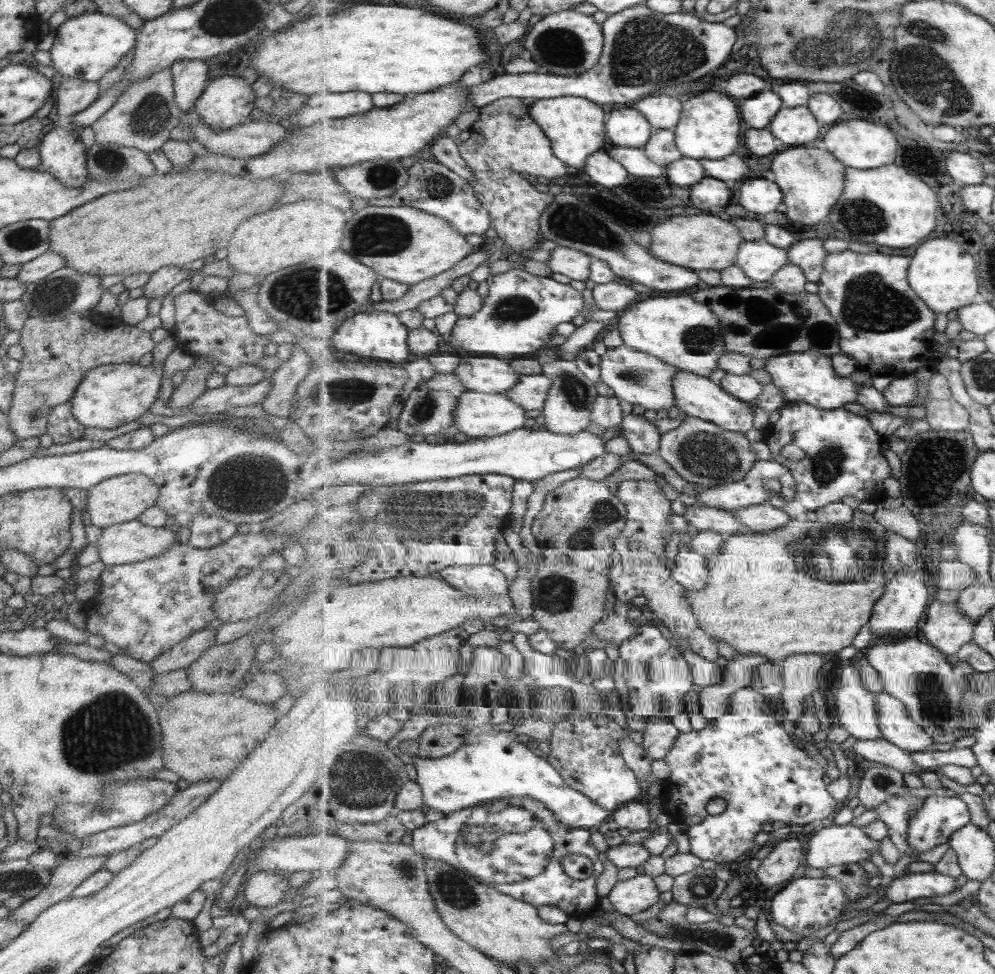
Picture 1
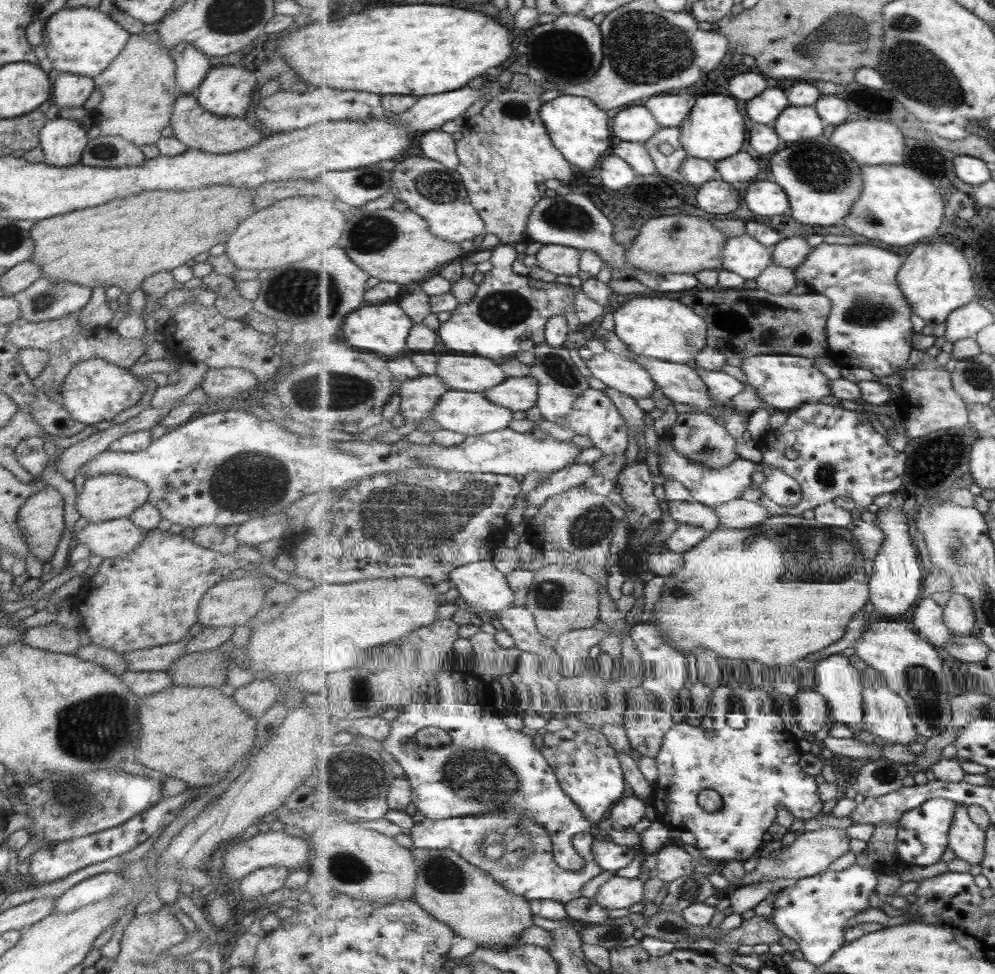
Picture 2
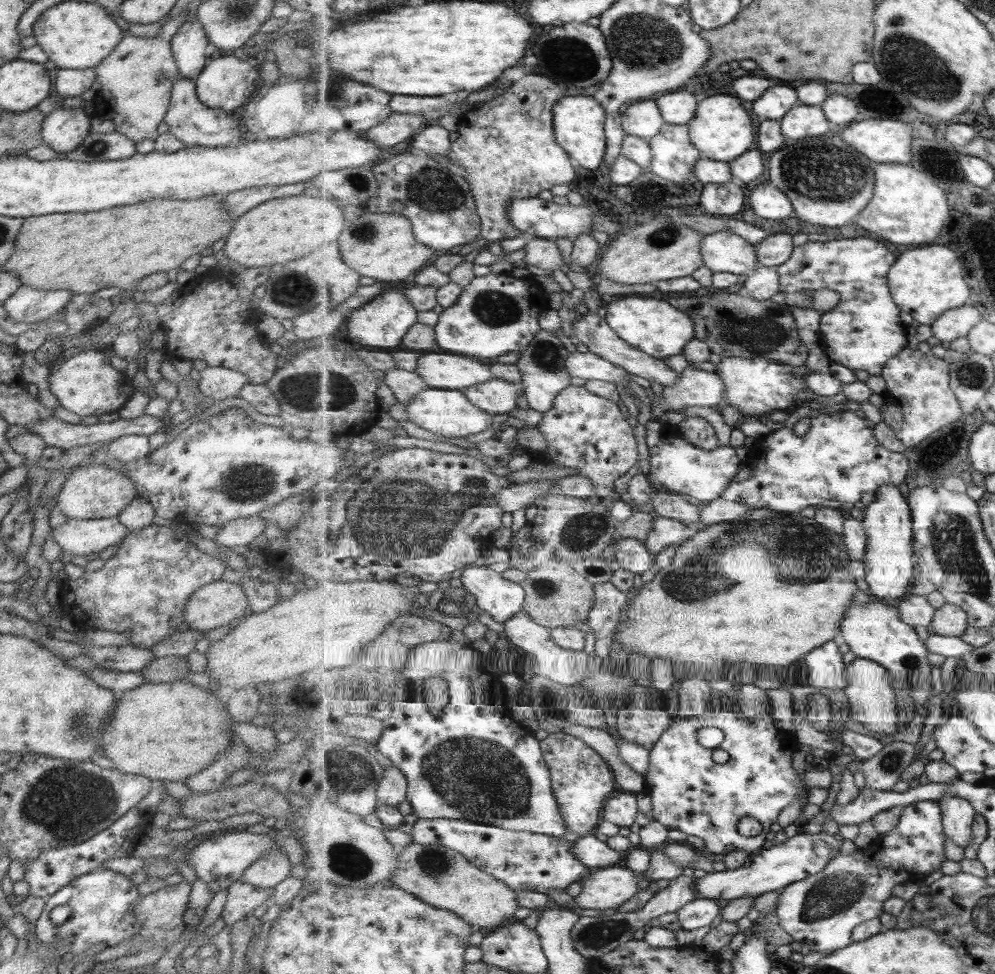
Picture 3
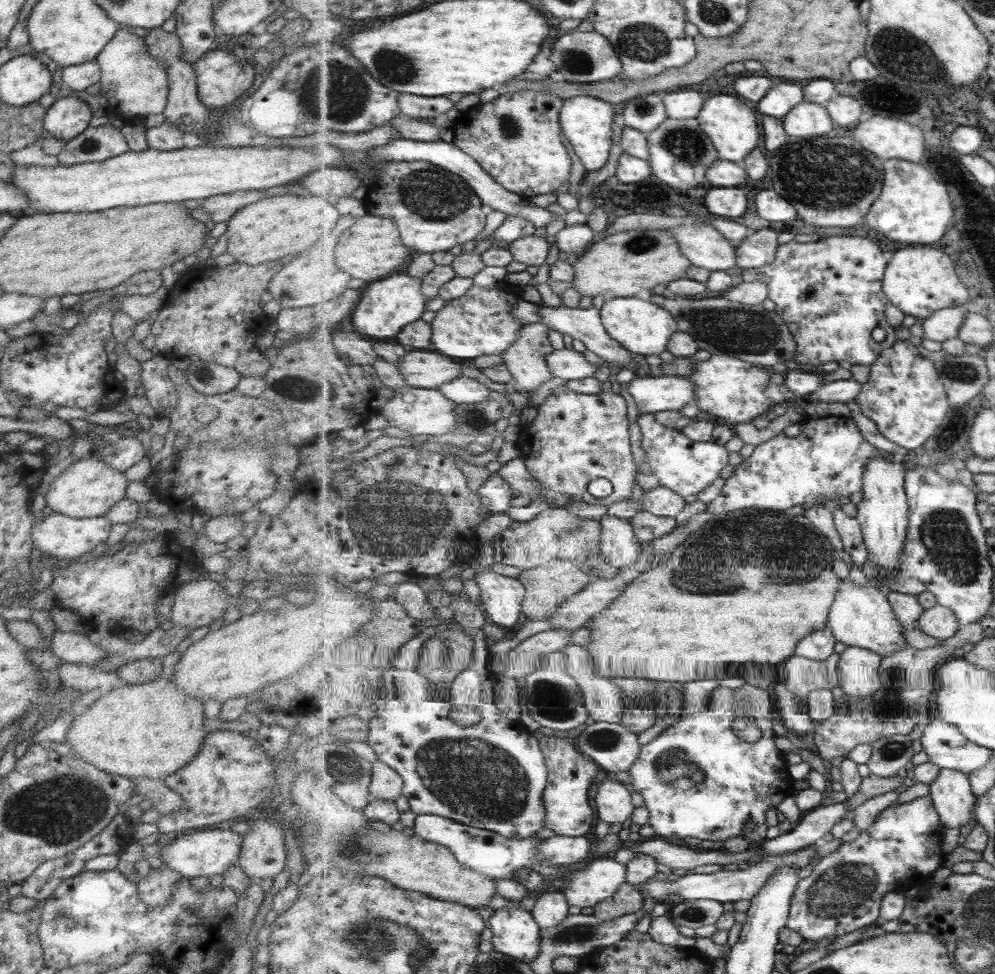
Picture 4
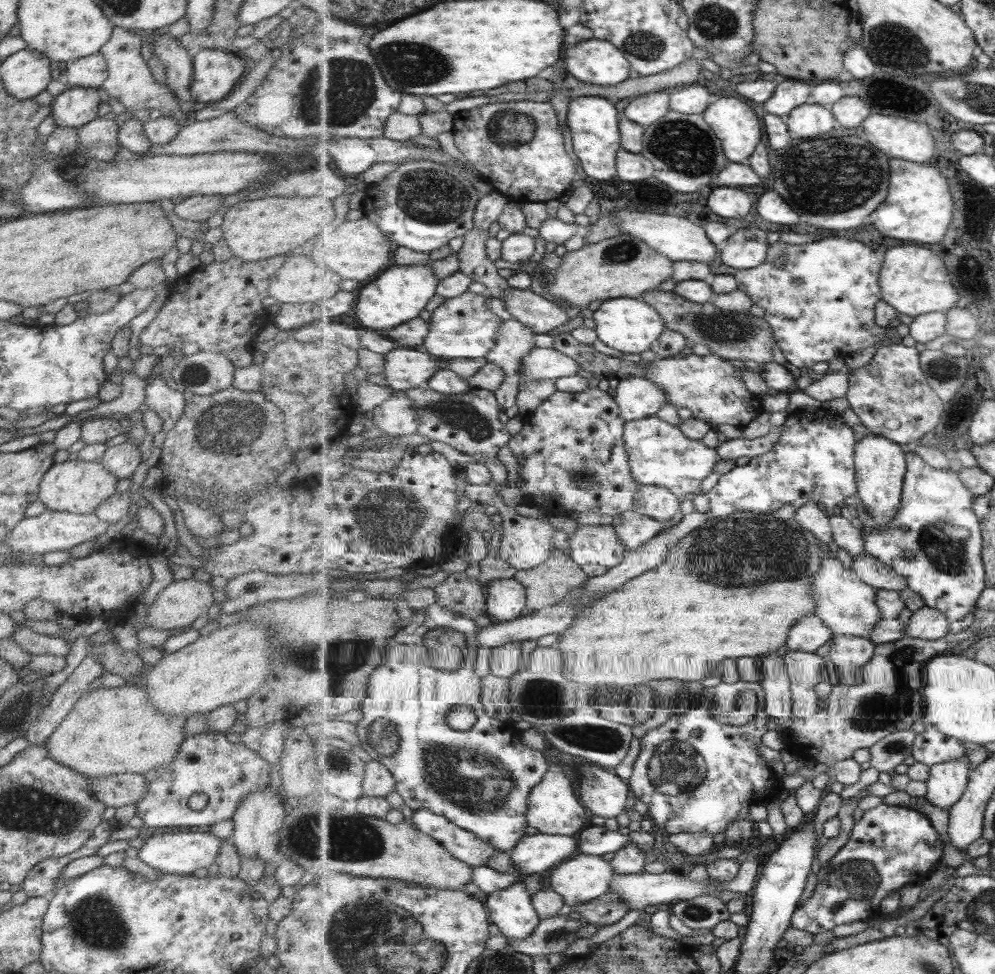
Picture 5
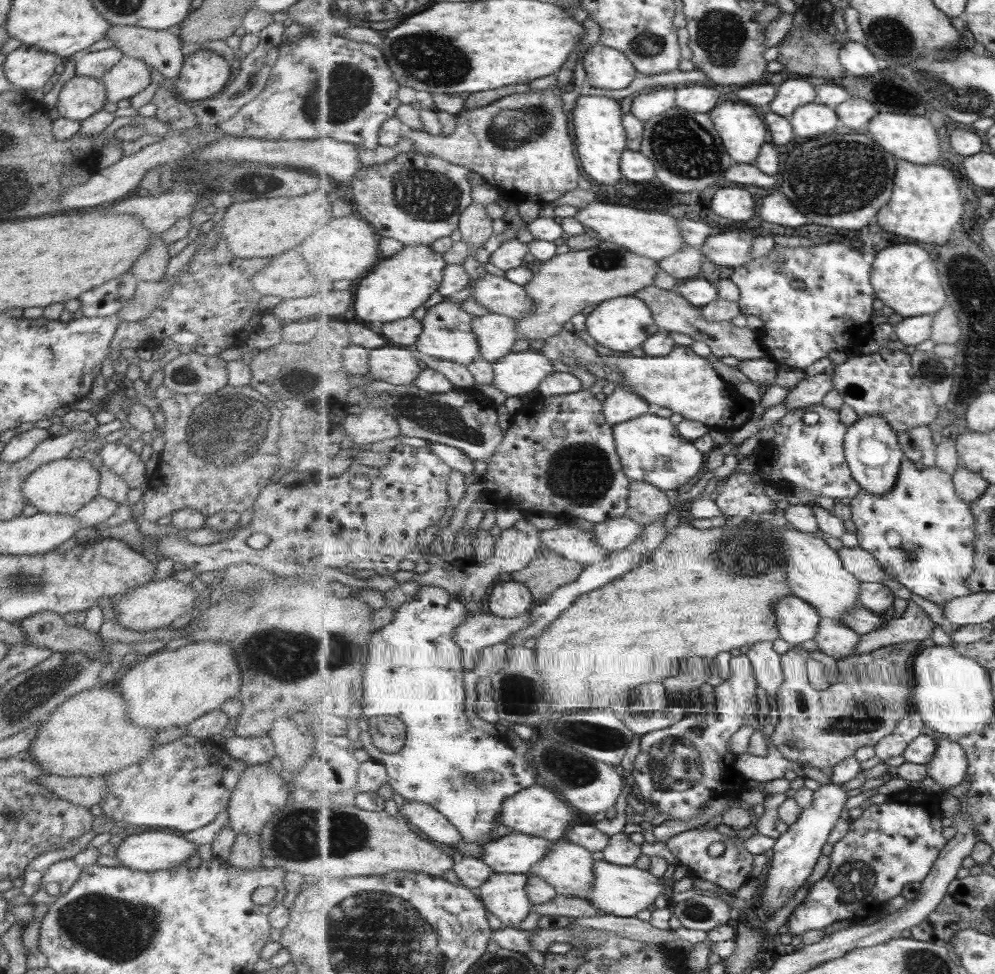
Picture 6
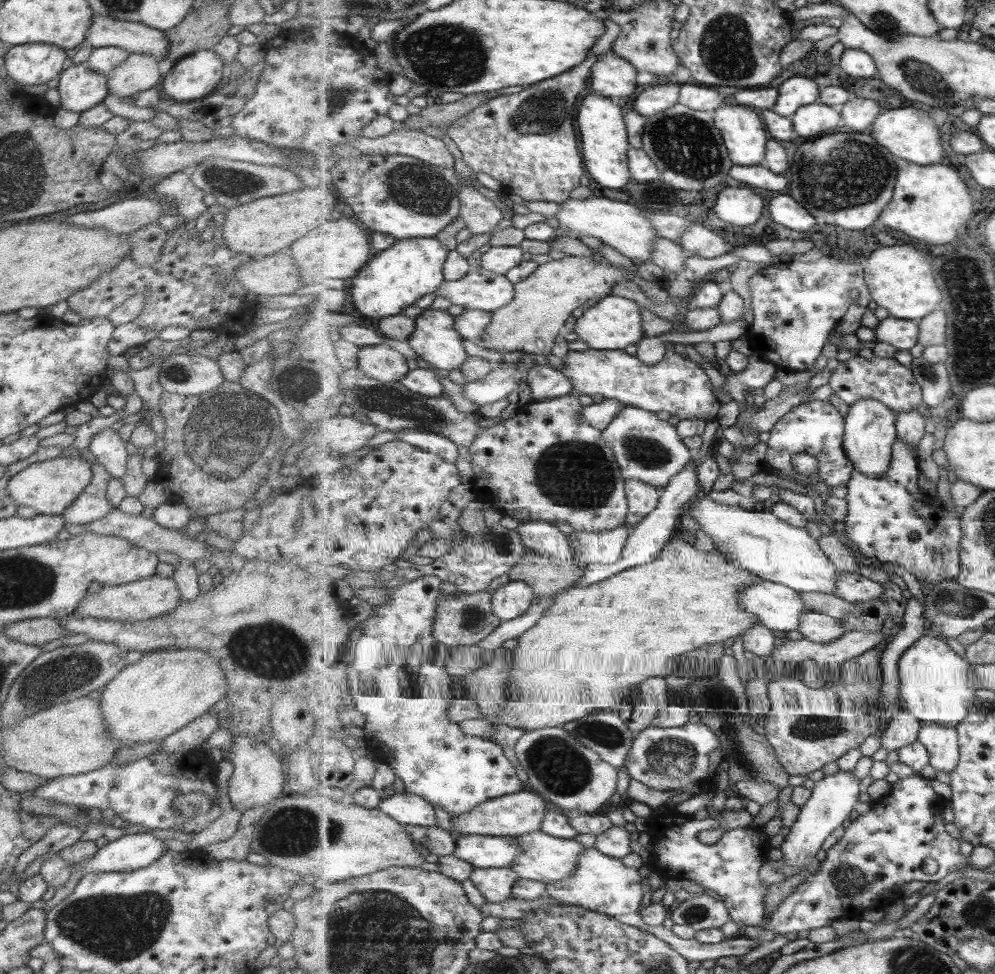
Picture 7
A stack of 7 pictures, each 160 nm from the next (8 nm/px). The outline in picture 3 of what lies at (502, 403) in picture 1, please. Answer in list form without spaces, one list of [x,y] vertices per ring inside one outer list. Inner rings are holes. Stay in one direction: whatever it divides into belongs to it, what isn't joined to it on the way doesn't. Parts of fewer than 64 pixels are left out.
[[[428,388],[416,394],[406,407],[408,420],[415,425],[443,437],[464,437],[469,434],[479,434],[489,428],[493,422],[493,414],[477,408],[466,397],[466,393],[456,390]]]

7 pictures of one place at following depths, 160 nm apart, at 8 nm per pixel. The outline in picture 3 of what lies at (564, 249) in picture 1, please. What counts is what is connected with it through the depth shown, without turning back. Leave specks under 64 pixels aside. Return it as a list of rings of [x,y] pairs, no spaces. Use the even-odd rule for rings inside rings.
[[[527,238],[523,248],[527,251],[527,256],[525,256],[523,263],[545,269],[546,271],[557,270],[563,264],[563,254],[559,252],[557,244],[551,239]]]

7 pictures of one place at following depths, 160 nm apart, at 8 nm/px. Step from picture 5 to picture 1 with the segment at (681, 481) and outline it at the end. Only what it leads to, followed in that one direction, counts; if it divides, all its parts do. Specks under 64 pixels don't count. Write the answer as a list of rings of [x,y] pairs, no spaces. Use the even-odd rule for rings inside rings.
[[[772,458],[755,463],[754,466],[751,467],[751,470],[746,474],[745,479],[735,481],[734,483],[721,483],[717,487],[704,487],[703,485],[695,484],[694,490],[696,490],[696,497],[703,505],[736,512],[736,510],[739,510],[740,508],[765,503],[769,500],[769,497],[774,493],[767,489],[765,484],[763,484],[763,480],[765,479],[778,480],[783,486],[785,486],[785,496],[787,496],[787,498],[796,497],[798,482],[793,476],[791,469],[783,466],[783,464]]]

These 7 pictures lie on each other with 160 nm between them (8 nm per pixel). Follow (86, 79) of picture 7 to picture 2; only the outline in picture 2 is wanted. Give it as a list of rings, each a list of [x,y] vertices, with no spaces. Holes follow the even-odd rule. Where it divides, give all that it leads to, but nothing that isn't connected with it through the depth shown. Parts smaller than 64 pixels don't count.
[[[56,117],[54,120],[47,120],[39,132],[39,148],[43,151],[44,162],[56,167],[70,167],[80,162],[82,150],[87,144],[87,129],[77,120],[65,120]]]

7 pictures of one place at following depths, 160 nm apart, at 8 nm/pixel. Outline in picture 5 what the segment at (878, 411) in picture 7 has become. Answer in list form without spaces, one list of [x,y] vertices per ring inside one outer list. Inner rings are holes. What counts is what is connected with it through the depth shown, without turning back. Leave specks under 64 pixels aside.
[[[867,433],[855,447],[854,463],[858,477],[858,494],[870,515],[878,522],[879,532],[887,532],[902,503],[905,475],[908,469],[907,448],[877,433]]]

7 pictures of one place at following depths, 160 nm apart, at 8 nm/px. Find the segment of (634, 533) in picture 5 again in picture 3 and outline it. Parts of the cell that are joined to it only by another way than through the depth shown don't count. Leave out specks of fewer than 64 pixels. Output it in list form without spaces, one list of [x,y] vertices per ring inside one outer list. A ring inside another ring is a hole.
[[[657,516],[653,519],[653,532],[649,534],[646,547],[651,551],[651,554],[656,554],[678,542],[681,542],[682,545],[687,540],[684,539],[687,528],[688,526],[681,521]]]

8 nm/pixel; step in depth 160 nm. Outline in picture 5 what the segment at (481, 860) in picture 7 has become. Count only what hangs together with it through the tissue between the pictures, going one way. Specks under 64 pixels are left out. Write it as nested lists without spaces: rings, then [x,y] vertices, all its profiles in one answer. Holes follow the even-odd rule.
[[[537,833],[525,835],[511,850],[511,860],[522,874],[540,875],[544,870],[575,856],[578,841],[573,836]]]

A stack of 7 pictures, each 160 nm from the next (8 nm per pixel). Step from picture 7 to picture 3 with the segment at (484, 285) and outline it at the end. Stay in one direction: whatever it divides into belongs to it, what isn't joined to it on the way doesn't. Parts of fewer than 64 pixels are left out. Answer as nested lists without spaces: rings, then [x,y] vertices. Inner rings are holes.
[[[586,313],[579,317],[568,331],[569,334],[574,335],[581,344],[585,344],[588,351],[595,355],[601,356],[605,360],[611,361],[613,364],[625,368],[630,374],[643,377],[647,380],[652,380],[662,385],[663,387],[672,385],[679,377],[679,373],[675,373],[663,359],[657,359],[645,352],[638,350],[626,340],[623,340],[610,326],[609,323],[601,316],[592,313]]]

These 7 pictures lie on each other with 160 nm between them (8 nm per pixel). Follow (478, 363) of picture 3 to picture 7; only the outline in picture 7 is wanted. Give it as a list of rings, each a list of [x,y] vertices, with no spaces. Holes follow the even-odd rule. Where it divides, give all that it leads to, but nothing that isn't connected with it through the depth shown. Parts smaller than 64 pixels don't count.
[[[385,343],[361,347],[358,368],[369,378],[376,378],[386,383],[402,381],[411,370],[407,366],[407,358]]]

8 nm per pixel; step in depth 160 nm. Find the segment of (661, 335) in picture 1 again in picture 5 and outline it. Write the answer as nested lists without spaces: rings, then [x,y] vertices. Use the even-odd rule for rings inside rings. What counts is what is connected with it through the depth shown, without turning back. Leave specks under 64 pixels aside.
[[[623,297],[602,301],[600,307],[593,312],[595,332],[598,339],[607,347],[623,354],[641,354],[651,350],[654,342],[667,330],[666,321],[659,314],[654,305],[647,304],[641,298]]]

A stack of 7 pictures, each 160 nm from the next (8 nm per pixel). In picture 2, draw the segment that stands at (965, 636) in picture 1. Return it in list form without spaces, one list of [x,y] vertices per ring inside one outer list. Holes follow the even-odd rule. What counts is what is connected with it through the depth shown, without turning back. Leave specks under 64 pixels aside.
[[[924,596],[915,607],[912,623],[923,638],[943,648],[955,637],[945,624],[944,609],[928,596]]]

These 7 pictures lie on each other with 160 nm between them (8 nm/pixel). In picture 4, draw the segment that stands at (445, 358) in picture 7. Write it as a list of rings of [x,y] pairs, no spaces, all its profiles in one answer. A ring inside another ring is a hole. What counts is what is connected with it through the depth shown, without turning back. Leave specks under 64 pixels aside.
[[[505,280],[487,287],[473,285],[463,298],[446,302],[445,306],[437,312],[432,320],[432,350],[442,353],[453,360],[470,363],[479,356],[502,356],[513,343],[521,336],[522,328],[526,325],[525,320],[518,320],[513,315],[514,306],[523,302],[522,287],[507,284]]]

